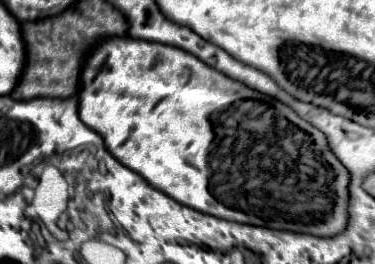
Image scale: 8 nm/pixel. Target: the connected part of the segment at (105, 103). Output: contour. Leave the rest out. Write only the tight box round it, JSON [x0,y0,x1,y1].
[78,38,350,238]

